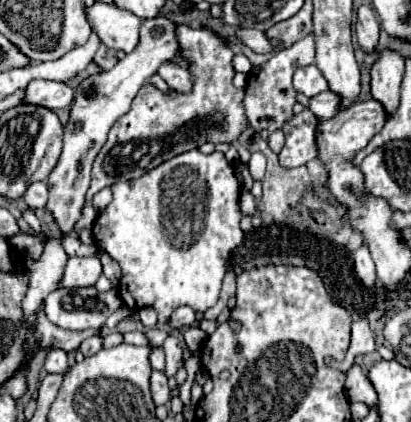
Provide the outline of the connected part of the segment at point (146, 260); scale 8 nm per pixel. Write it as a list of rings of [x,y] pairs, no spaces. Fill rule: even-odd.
[[[193,149],[147,171],[141,179],[115,183],[111,189],[113,201],[95,219],[93,237],[97,249],[121,265],[119,295],[123,303],[129,309],[153,307],[159,315],[159,327],[165,327],[171,311],[179,305],[189,305],[195,311],[213,307],[219,299],[229,253],[243,241],[243,231],[239,229],[239,181],[225,155],[219,151],[205,155]]]

